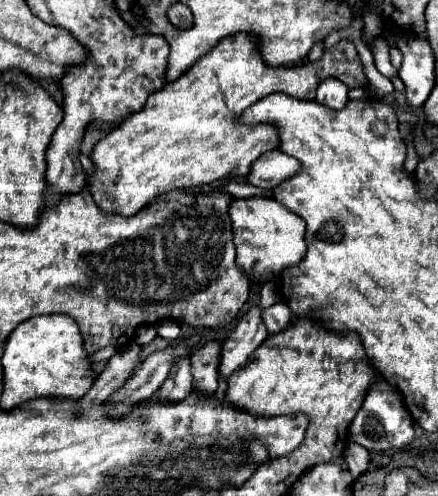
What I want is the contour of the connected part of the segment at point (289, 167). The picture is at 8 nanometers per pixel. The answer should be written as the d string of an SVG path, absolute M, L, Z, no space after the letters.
M277 148L265 152L261 158L253 162L247 182L265 190L273 190L275 186L297 174L297 170L301 170L301 162Z

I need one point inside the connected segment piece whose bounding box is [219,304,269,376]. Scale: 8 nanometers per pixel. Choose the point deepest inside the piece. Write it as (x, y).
(248, 334)

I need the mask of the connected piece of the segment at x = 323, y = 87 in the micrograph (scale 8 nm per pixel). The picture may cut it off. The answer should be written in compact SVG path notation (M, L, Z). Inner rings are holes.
M327 78L317 88L317 102L327 108L333 108L333 110L343 110L343 106L347 106L347 102L349 102L347 92L349 92L349 88L341 80Z

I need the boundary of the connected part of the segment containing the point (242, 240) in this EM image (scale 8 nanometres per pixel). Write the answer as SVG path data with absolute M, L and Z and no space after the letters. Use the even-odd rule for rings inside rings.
M241 198L229 208L236 263L251 280L275 280L287 266L295 266L305 256L305 222L273 198Z

